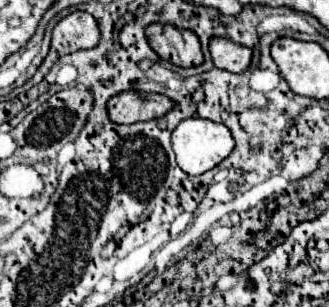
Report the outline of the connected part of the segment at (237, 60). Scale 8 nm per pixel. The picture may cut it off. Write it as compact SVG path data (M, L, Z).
M212 38L210 54L212 54L214 66L228 70L228 72L244 72L252 58L250 48L244 48L228 38Z

